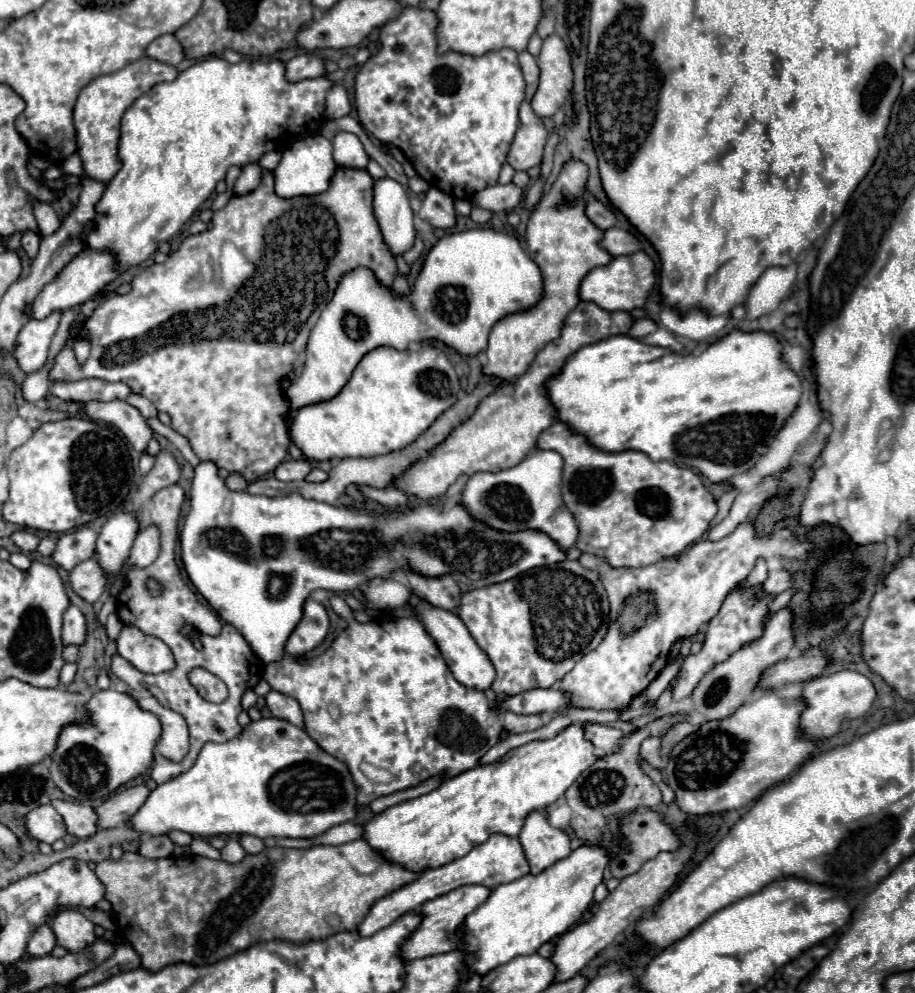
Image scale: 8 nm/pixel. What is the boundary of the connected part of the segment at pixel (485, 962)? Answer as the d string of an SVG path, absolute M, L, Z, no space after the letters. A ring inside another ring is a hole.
M582 845L538 875L524 875L516 881L498 885L486 903L466 919L464 945L460 947L468 953L466 969L486 975L518 955L536 953L540 945L572 929L592 907L594 889L604 881L608 861L610 851L606 847Z

